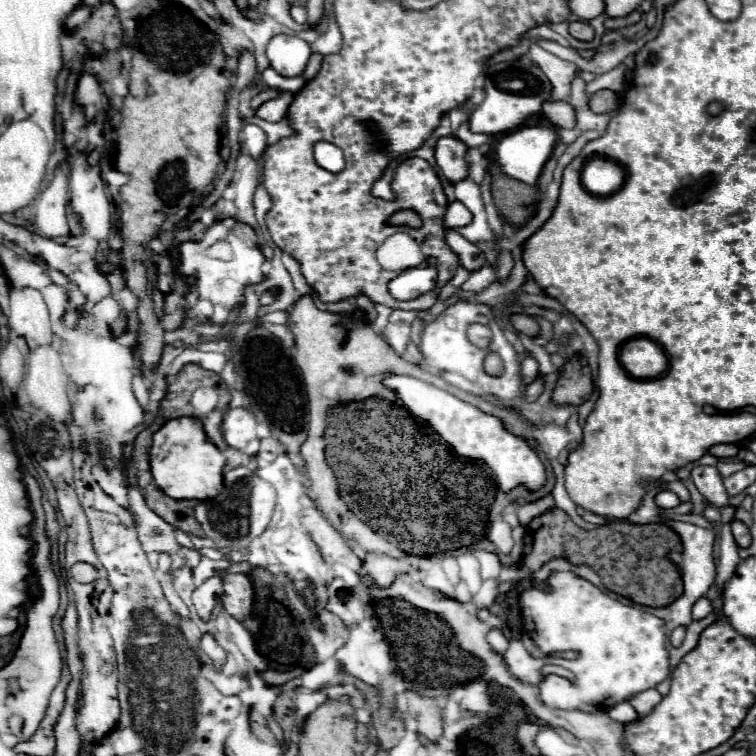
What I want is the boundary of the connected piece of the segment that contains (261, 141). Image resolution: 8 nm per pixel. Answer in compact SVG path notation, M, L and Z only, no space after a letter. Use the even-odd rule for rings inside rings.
M244 124L240 132L240 144L244 154L248 154L254 160L260 160L266 148L266 132L256 124Z

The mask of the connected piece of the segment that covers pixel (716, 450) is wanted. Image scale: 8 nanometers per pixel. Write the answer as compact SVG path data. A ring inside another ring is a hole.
M718 444L712 446L708 450L708 453L720 459L720 458L735 457L738 451L739 451L739 447L734 444Z

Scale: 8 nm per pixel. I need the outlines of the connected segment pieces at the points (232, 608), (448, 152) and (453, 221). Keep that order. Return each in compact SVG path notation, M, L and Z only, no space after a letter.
M224 574L222 606L236 620L244 620L252 608L252 584L246 574Z
M444 136L438 140L436 162L438 162L442 174L450 182L458 182L468 176L470 164L466 160L466 154L468 154L468 146L462 140L458 140L454 136Z
M458 200L448 204L446 216L444 216L444 226L446 228L458 230L462 226L468 226L470 222L472 222L472 212L468 212L468 208L464 208L464 204L460 204Z

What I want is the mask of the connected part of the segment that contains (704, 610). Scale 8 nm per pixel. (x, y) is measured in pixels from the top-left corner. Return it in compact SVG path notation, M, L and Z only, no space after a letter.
M700 598L700 600L694 604L692 616L694 616L694 620L702 620L702 618L706 618L710 612L712 612L710 600L708 600L708 598Z

